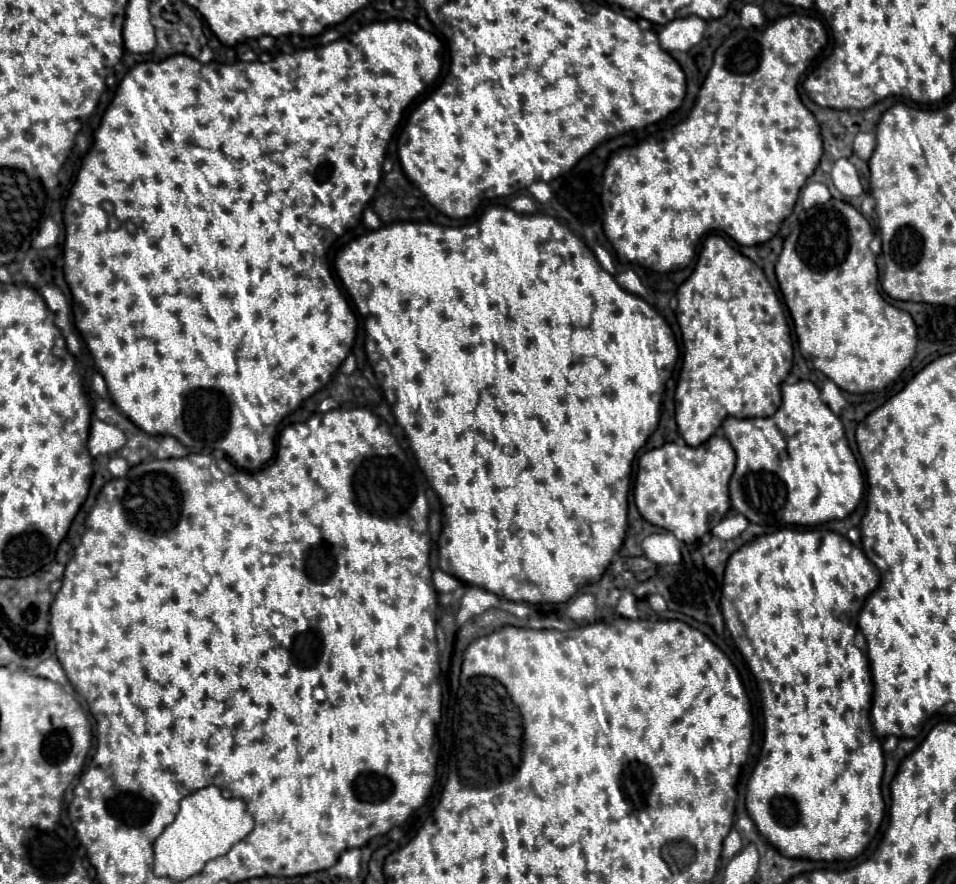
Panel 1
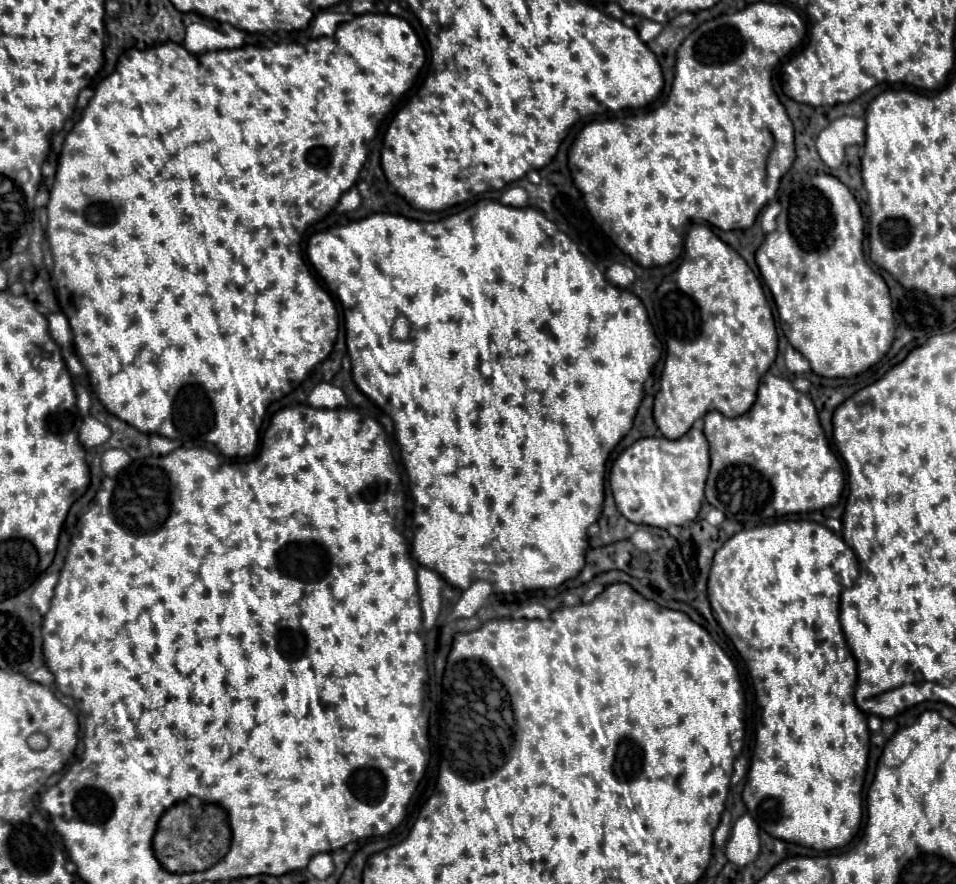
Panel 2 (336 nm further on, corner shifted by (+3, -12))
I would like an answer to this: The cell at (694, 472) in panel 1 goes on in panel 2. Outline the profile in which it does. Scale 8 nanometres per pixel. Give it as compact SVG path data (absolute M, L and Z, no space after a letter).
M700 428L688 430L678 440L642 438L626 448L610 470L610 490L624 518L634 524L656 528L684 526L696 520L704 504L704 484L708 480L710 448Z

